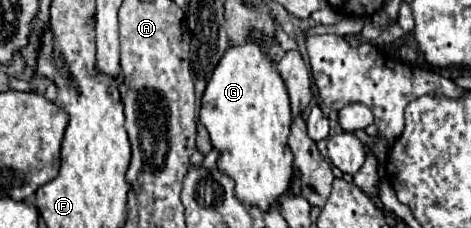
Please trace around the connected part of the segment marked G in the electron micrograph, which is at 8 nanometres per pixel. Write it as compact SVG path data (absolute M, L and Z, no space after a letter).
M255 41L229 47L219 59L203 93L201 123L219 151L217 169L235 181L235 195L245 205L269 209L289 187L293 155L287 145L291 131L291 107L287 87Z

